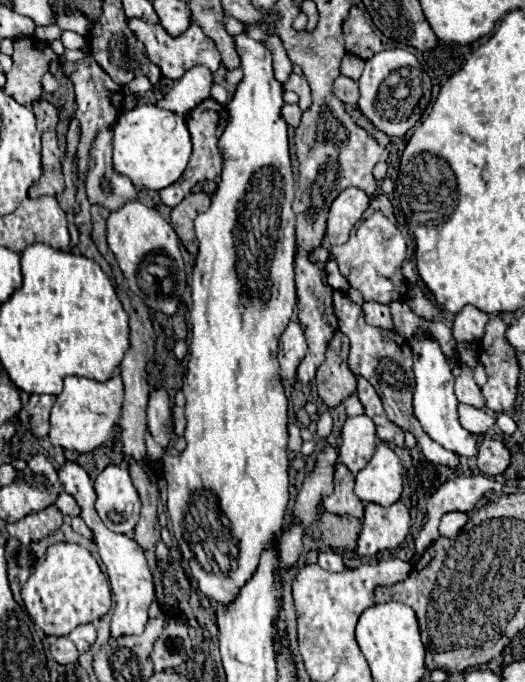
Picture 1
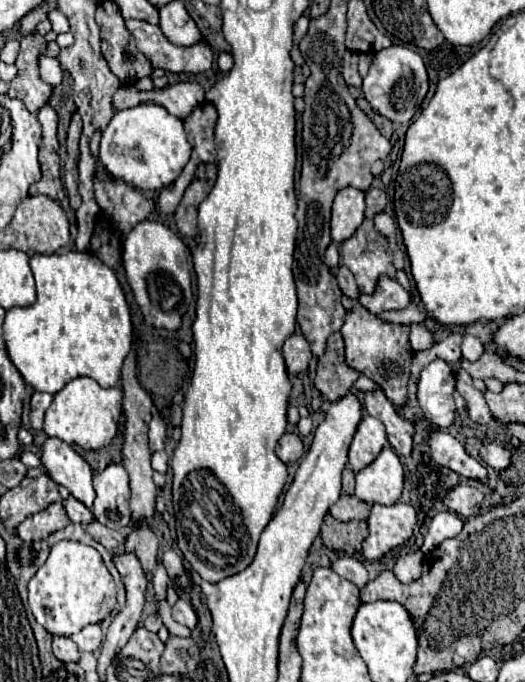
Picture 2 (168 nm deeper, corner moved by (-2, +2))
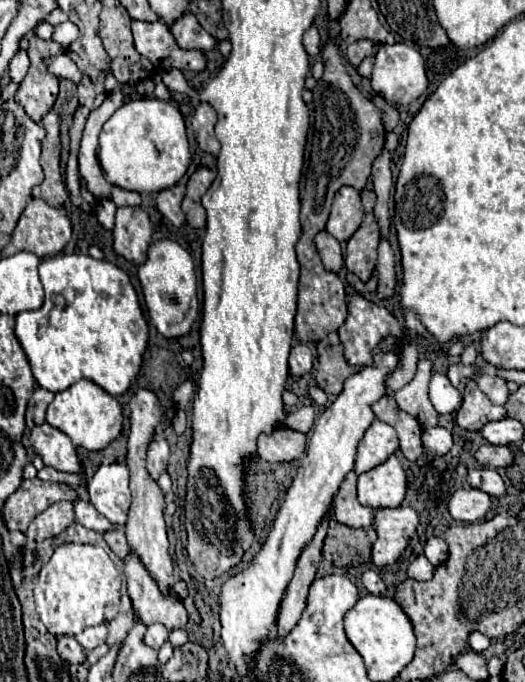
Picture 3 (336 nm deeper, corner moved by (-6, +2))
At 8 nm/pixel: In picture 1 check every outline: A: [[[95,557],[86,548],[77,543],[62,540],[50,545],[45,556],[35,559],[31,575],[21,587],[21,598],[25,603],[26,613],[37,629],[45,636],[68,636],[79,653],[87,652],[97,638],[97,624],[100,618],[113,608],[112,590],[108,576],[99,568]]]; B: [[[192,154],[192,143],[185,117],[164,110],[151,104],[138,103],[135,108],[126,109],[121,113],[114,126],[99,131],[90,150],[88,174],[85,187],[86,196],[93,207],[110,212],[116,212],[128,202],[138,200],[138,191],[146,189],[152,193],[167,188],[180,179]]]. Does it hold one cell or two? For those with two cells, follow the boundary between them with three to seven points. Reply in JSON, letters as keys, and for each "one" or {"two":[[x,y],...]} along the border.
{"A":{"two":[[94,623],[89,622],[77,625],[68,635]]},"B":{"two":[[113,126],[111,165],[116,171],[126,175],[139,189]]}}

